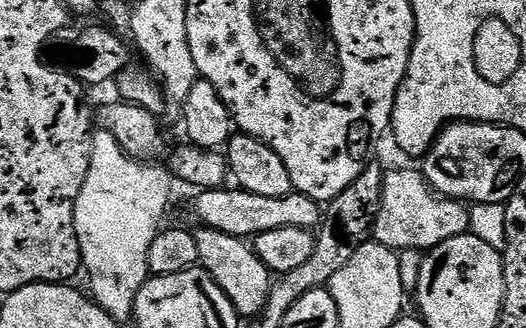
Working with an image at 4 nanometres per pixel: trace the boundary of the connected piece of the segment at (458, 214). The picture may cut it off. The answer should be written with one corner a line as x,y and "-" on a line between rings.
391,170
384,177
381,208
373,224
373,239
395,252
436,248
470,229
469,207
458,200
436,195
419,170

